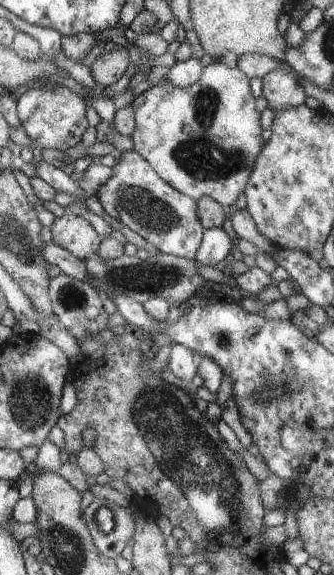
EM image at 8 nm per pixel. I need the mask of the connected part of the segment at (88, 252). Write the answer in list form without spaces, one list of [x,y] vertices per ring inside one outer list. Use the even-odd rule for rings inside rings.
[[[70,212],[55,217],[50,231],[54,244],[83,260],[94,255],[104,239],[96,233],[88,220]]]

